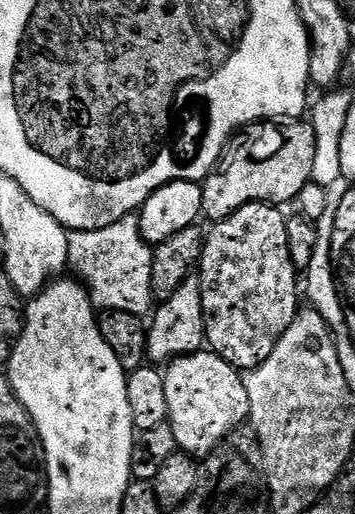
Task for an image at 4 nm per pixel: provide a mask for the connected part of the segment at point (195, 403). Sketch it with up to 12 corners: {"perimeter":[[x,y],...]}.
{"perimeter":[[215,352],[164,368],[179,449],[205,458],[250,419],[243,373]]}

